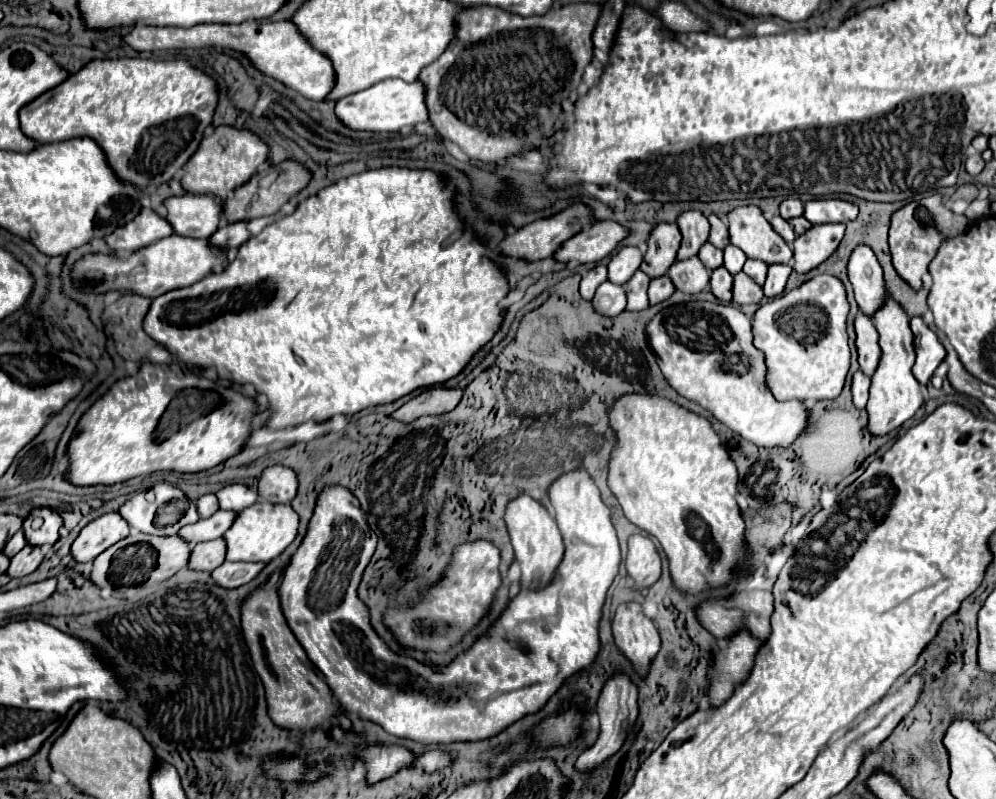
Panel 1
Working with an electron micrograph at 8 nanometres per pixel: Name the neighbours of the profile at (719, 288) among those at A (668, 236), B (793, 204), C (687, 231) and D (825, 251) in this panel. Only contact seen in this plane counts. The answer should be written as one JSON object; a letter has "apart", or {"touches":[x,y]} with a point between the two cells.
{"A":"apart","B":"apart","C":"apart","D":"apart"}

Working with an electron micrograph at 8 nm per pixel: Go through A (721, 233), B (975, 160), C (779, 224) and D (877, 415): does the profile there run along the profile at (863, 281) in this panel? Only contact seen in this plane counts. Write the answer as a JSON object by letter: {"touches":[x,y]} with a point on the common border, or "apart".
{"A":"apart","B":"apart","C":"apart","D":{"touches":[882,307]}}

